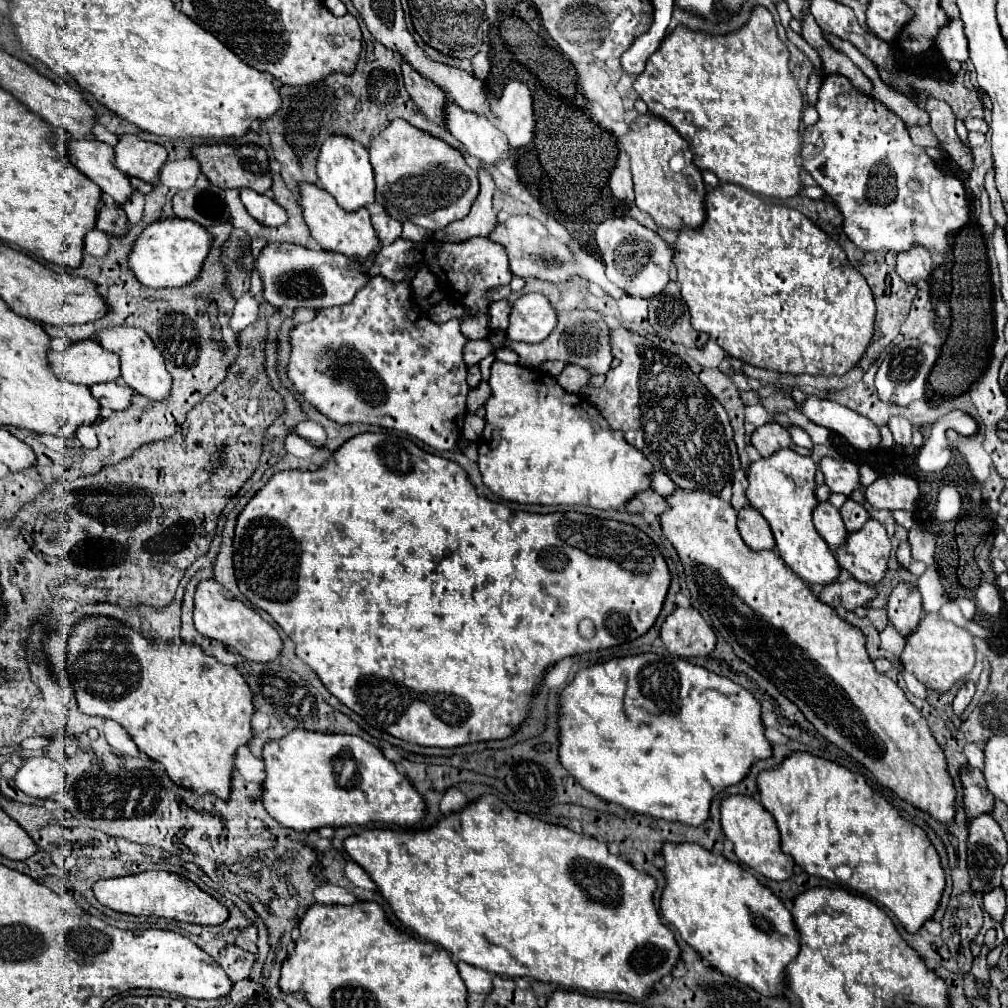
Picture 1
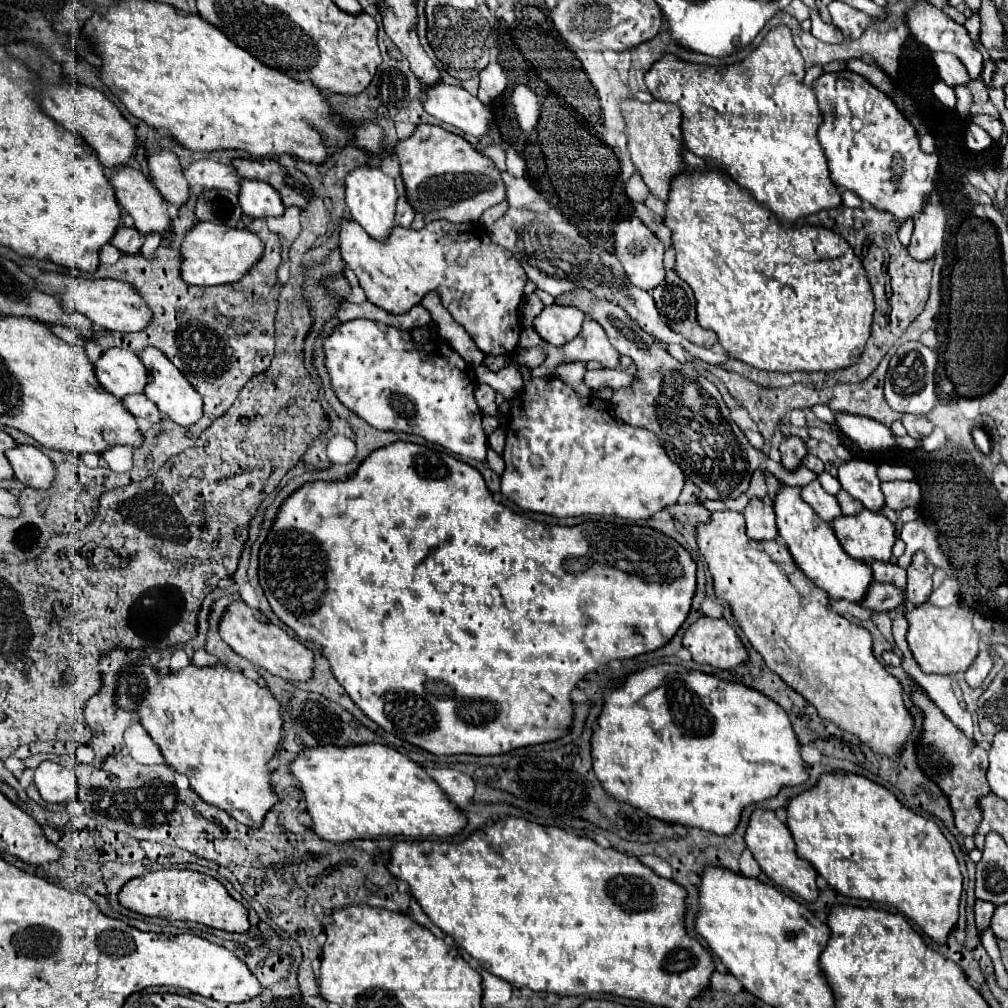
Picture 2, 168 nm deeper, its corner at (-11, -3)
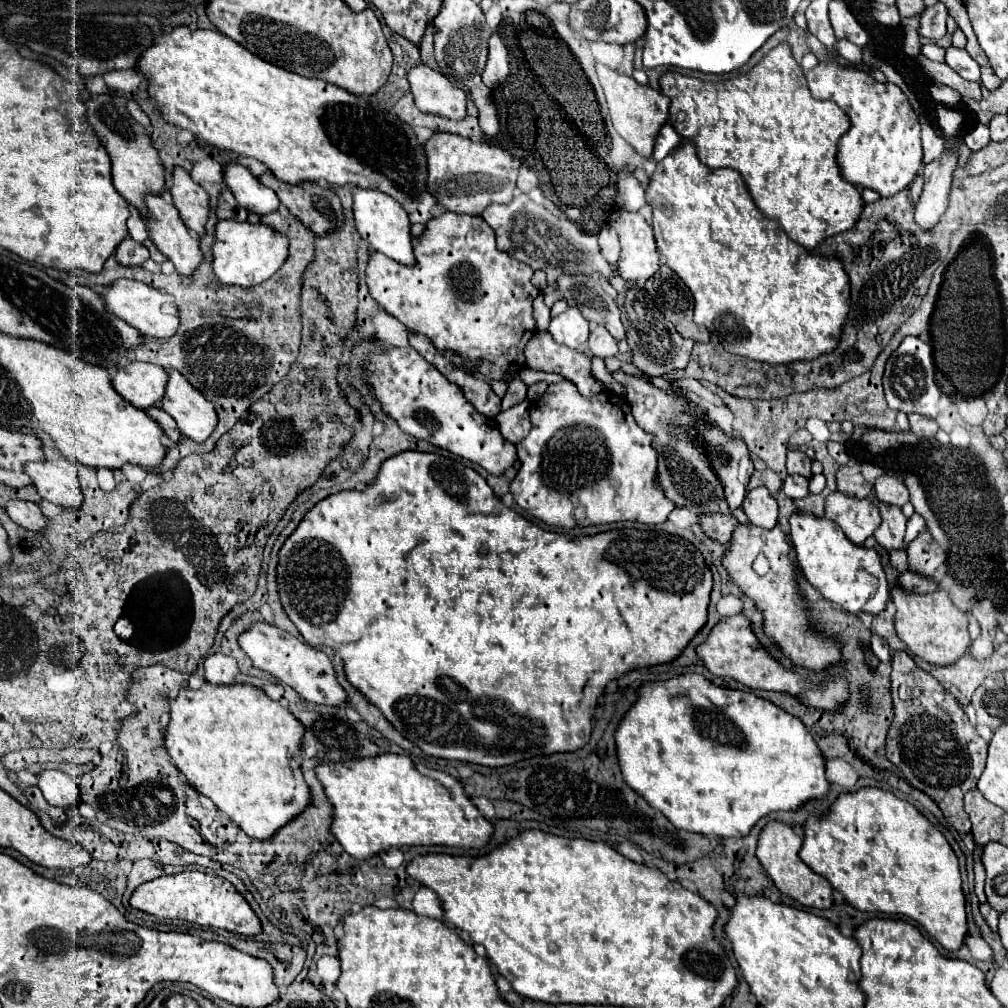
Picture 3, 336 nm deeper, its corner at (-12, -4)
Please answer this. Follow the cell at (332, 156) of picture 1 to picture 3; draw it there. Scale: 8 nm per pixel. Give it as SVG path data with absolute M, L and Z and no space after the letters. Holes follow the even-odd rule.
M354 189L354 217L356 217L356 229L358 229L360 237L370 243L370 249L406 265L406 267L414 267L416 259L414 259L414 251L412 251L410 221L398 201L394 201L390 195L384 195L380 191Z

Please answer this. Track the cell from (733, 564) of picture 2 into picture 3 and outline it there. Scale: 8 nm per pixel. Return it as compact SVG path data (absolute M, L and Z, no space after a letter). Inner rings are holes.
M742 525L742 527L736 527L736 535L732 537L730 551L724 555L722 563L728 569L732 581L744 591L746 597L750 597L758 605L766 623L764 631L780 645L784 655L788 655L794 661L794 665L812 669L816 673L828 673L828 669L840 661L840 649L832 639L810 629L808 613L804 607L804 599L800 595L794 565L788 559L788 551L790 551L790 545L780 527L760 529L754 525L752 527ZM758 555L764 555L770 563L770 569L766 575L758 575L752 567Z

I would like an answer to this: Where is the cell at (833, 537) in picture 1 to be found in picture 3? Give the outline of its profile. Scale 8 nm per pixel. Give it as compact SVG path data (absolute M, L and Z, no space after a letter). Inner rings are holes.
M788 475L782 483L782 491L790 497L790 499L804 499L808 497L808 479L804 479L802 475Z

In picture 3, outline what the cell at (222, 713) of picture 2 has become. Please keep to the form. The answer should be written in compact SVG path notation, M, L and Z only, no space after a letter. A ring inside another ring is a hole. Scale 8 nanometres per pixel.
M204 683L196 691L190 687L180 689L178 699L170 703L166 747L176 767L200 795L212 799L212 803L246 835L266 841L310 805L310 787L296 761L296 751L302 747L302 735L304 725L284 707L284 703L272 701L258 687Z

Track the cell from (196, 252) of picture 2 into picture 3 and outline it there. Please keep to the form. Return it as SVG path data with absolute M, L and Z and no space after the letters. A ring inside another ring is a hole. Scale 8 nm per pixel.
M218 221L214 251L214 273L226 285L254 287L268 281L288 259L288 237L262 223L240 223L240 221Z

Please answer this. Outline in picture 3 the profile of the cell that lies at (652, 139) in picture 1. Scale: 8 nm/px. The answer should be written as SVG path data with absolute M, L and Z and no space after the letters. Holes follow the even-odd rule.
M596 65L596 71L602 83L616 131L634 147L636 153L640 153L642 157L650 157L654 147L654 137L658 135L660 127L668 121L668 99L660 91L652 89L650 85L640 85L636 83L634 77L614 71L606 65Z

